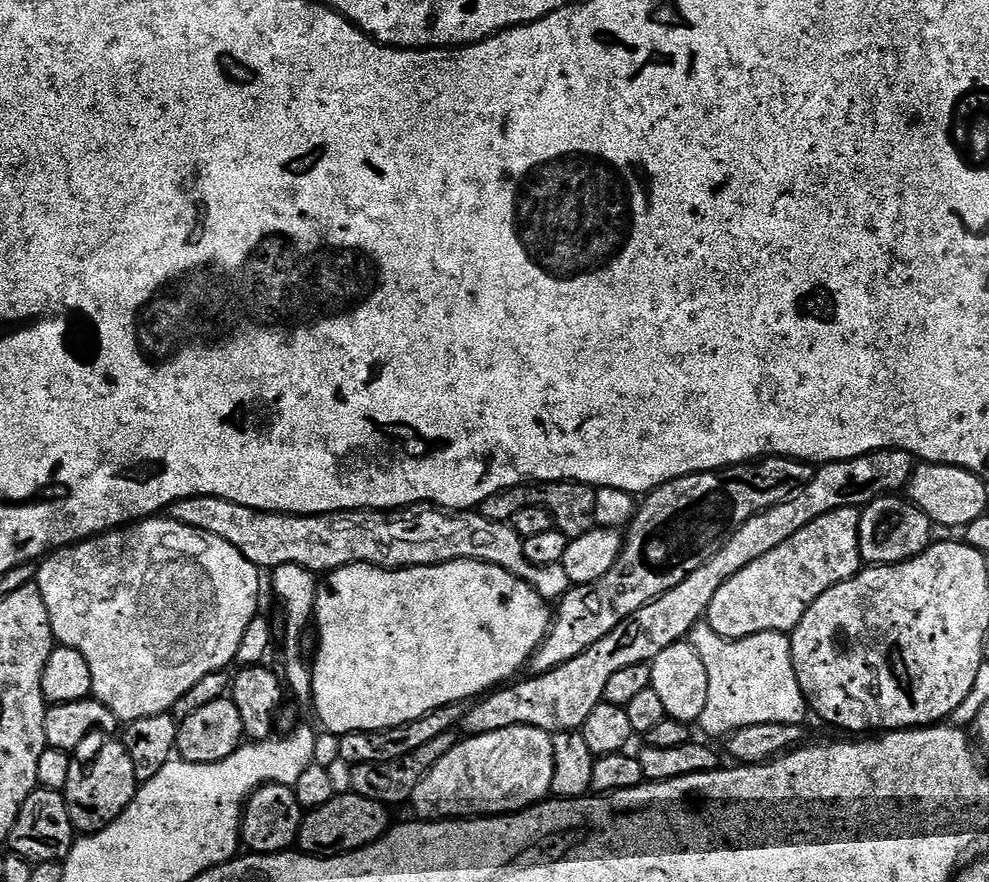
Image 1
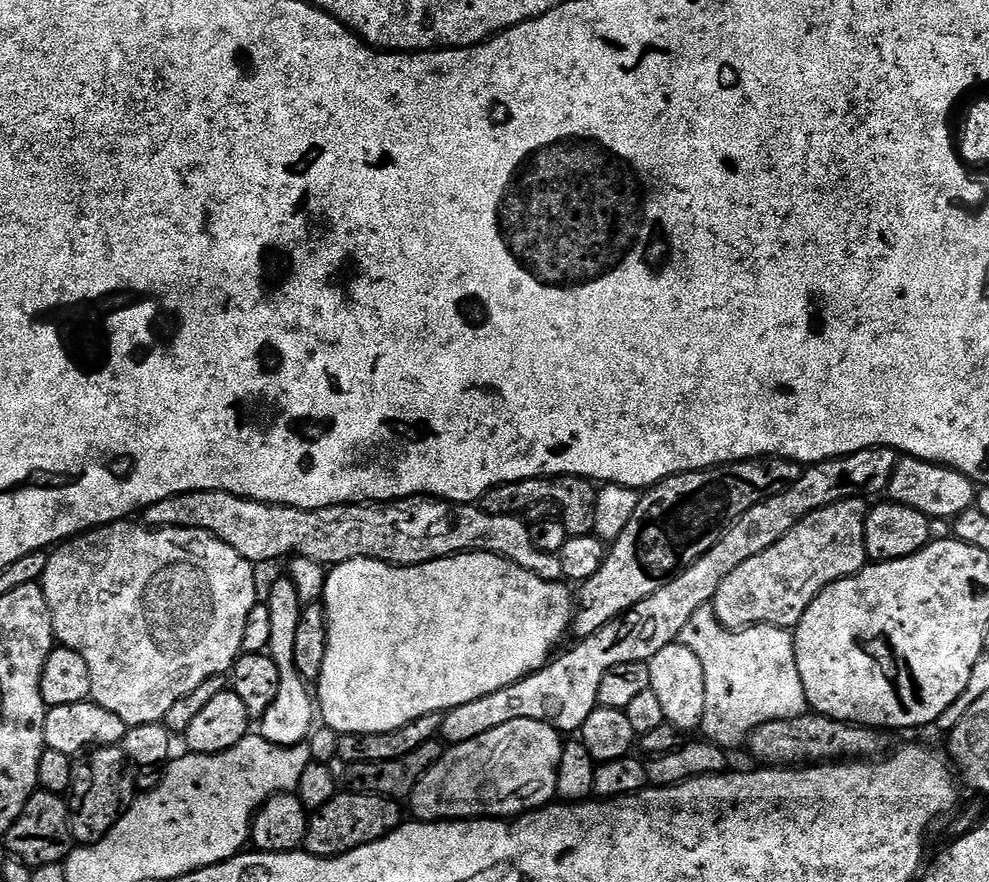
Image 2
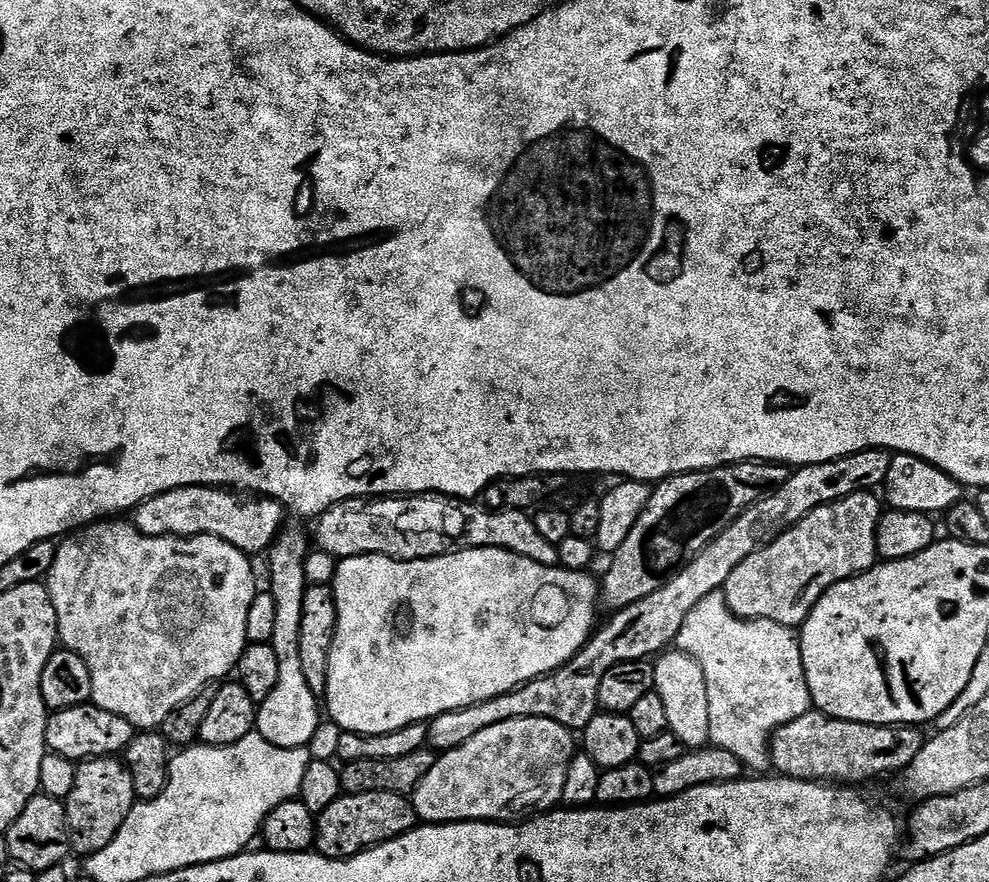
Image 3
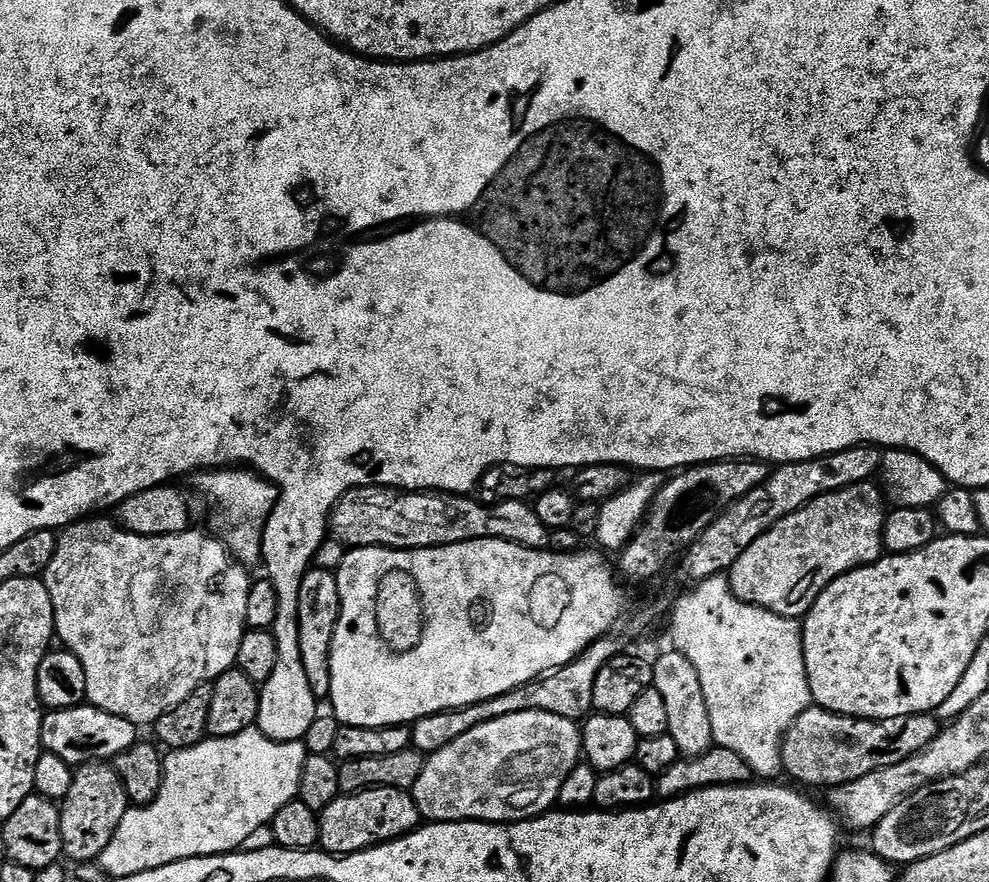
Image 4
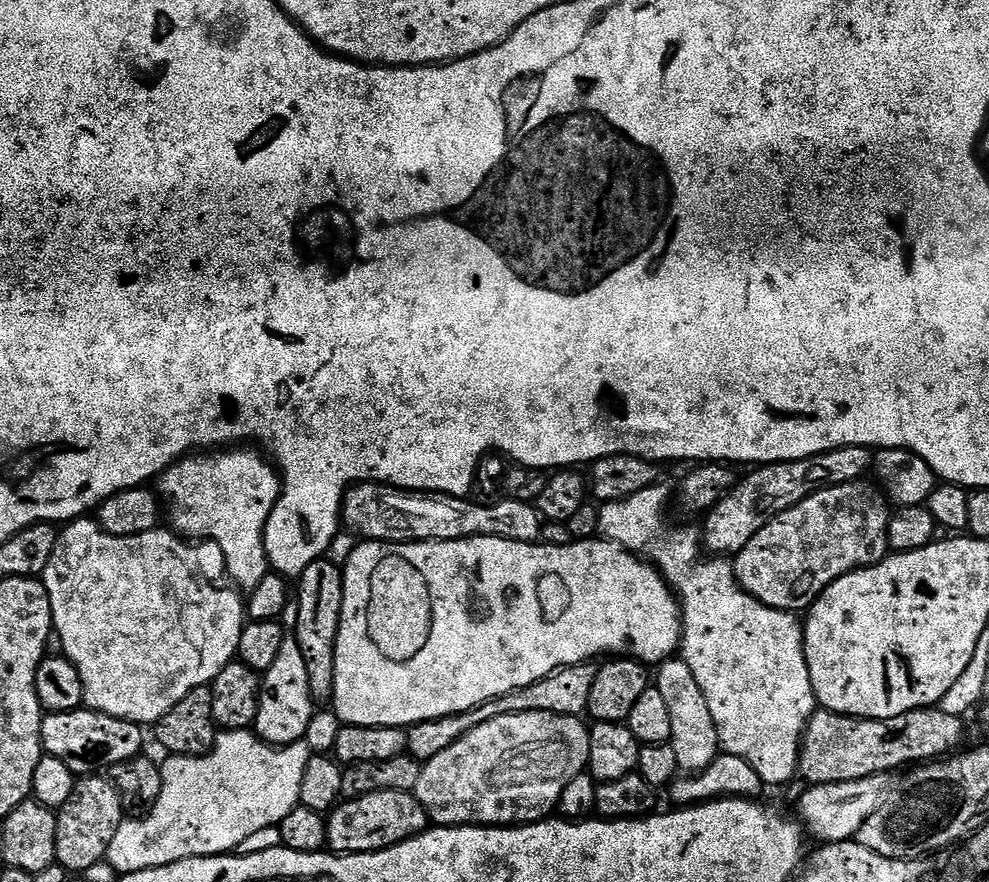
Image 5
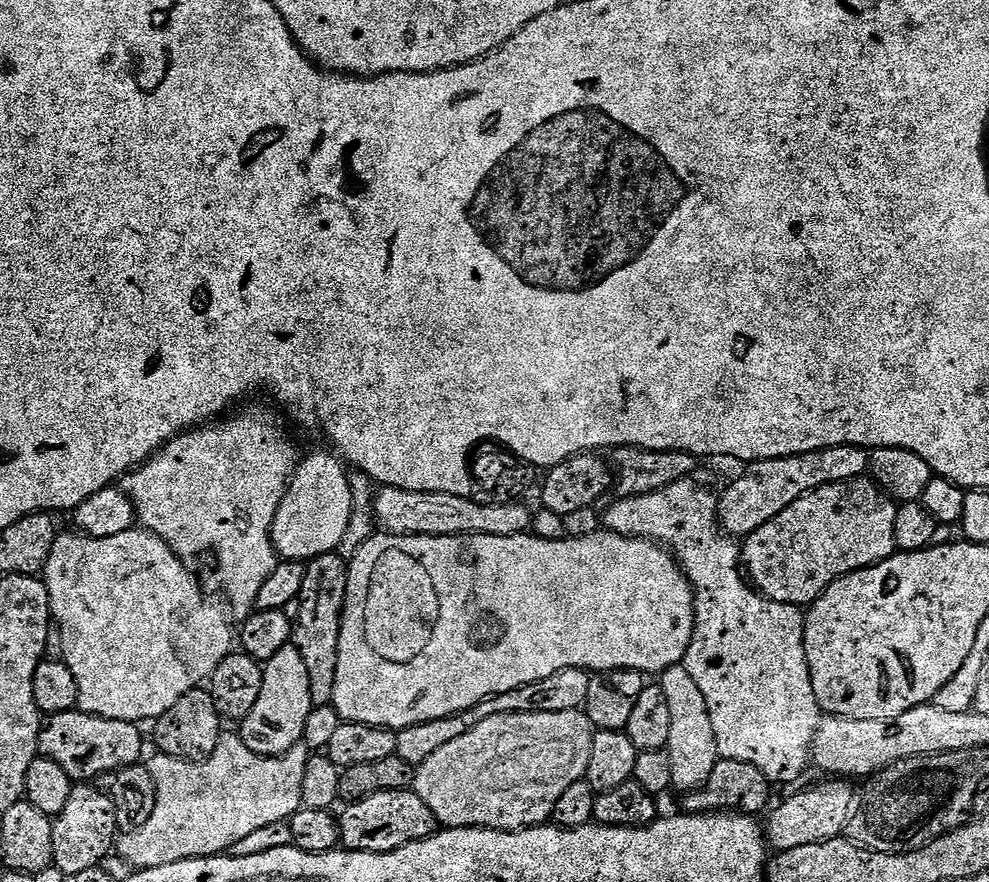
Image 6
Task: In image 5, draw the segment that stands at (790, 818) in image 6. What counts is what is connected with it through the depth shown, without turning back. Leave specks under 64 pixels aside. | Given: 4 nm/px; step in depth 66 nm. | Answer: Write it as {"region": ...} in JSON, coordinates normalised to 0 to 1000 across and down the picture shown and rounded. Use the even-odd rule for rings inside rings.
{"region":[[[898,878],[889,880],[877,880],[859,887],[843,887],[842,889],[823,889],[814,892],[810,900],[809,908],[805,912],[804,924],[808,933],[815,940],[816,947],[821,948],[825,955],[833,957],[850,957],[853,952],[860,952],[866,949],[868,941],[888,918],[896,904],[903,897],[903,881]]]}

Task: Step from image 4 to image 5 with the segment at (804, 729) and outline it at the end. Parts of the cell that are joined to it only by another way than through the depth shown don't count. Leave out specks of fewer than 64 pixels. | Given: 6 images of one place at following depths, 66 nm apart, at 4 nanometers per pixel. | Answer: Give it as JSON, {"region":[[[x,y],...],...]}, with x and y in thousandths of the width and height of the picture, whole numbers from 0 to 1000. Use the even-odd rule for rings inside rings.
{"region":[[[948,800],[929,803],[923,807],[912,810],[899,816],[871,816],[863,812],[848,812],[845,807],[827,805],[822,810],[820,819],[809,840],[810,881],[817,883],[818,890],[842,889],[843,887],[859,887],[877,880],[905,876],[905,871],[913,866],[926,868],[931,864],[942,864],[947,859],[960,856],[975,839],[976,817],[965,810],[957,810]]]}

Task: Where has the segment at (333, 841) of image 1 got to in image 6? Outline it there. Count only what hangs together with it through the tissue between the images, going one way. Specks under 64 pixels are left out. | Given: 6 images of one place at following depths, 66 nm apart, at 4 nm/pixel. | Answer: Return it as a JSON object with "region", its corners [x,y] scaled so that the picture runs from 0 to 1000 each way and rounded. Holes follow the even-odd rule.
{"region":[[[390,896],[382,900],[374,900],[365,907],[357,907],[351,913],[348,922],[343,922],[344,956],[353,966],[397,966],[403,961],[410,961],[424,952],[430,952],[441,947],[443,935],[439,927],[439,918],[423,905],[419,896],[407,898],[406,896]]]}

